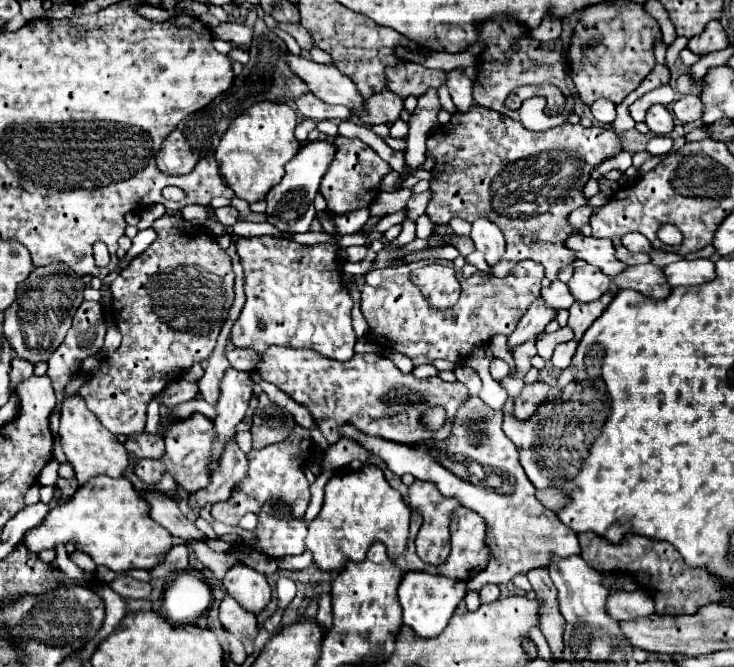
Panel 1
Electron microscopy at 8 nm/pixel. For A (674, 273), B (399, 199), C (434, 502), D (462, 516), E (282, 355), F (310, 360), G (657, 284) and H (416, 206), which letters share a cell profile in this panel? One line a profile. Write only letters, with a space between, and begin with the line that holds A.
A
B
C
D
E F
G
H

